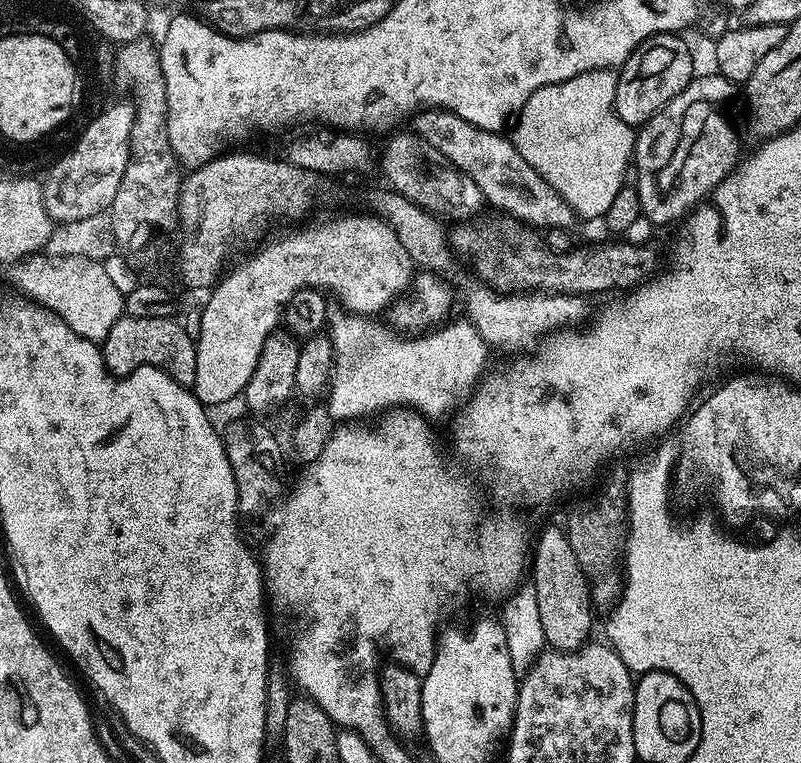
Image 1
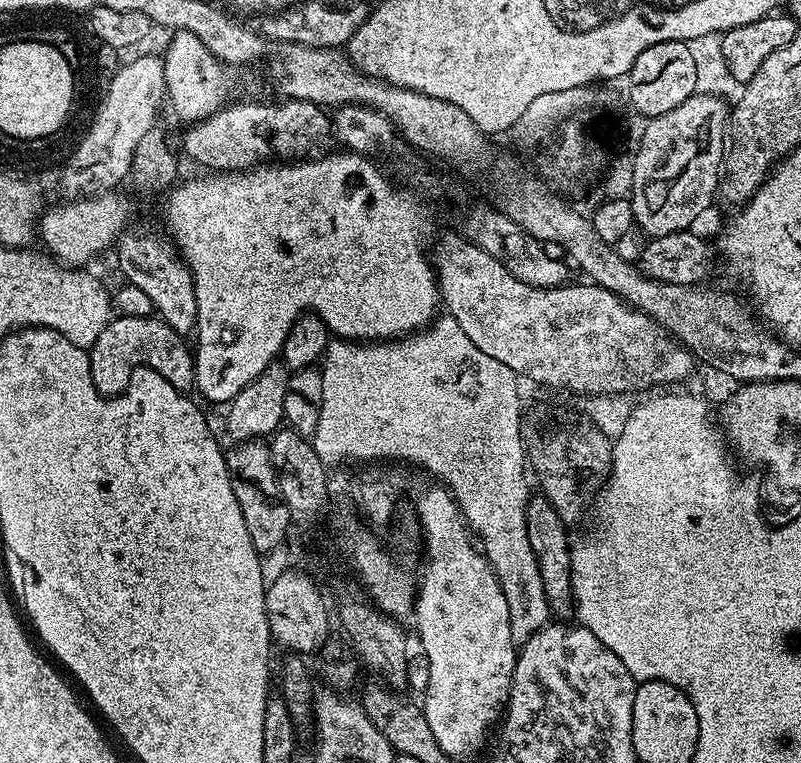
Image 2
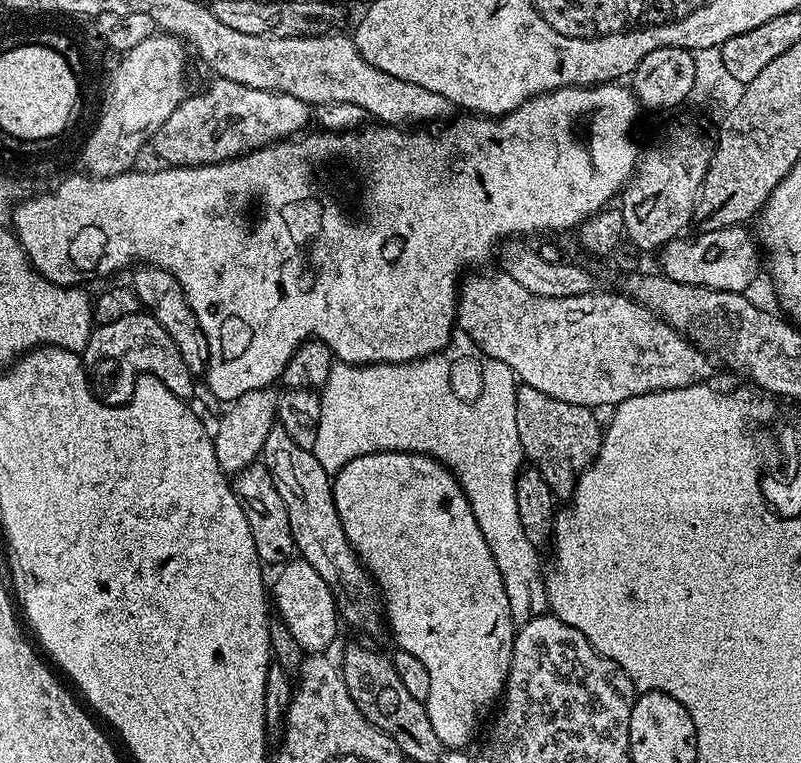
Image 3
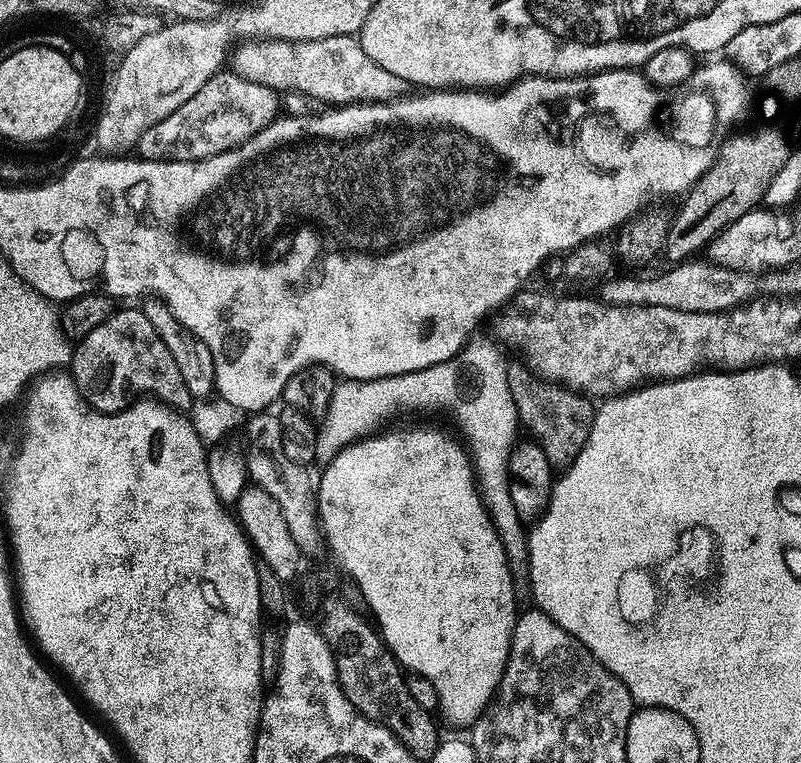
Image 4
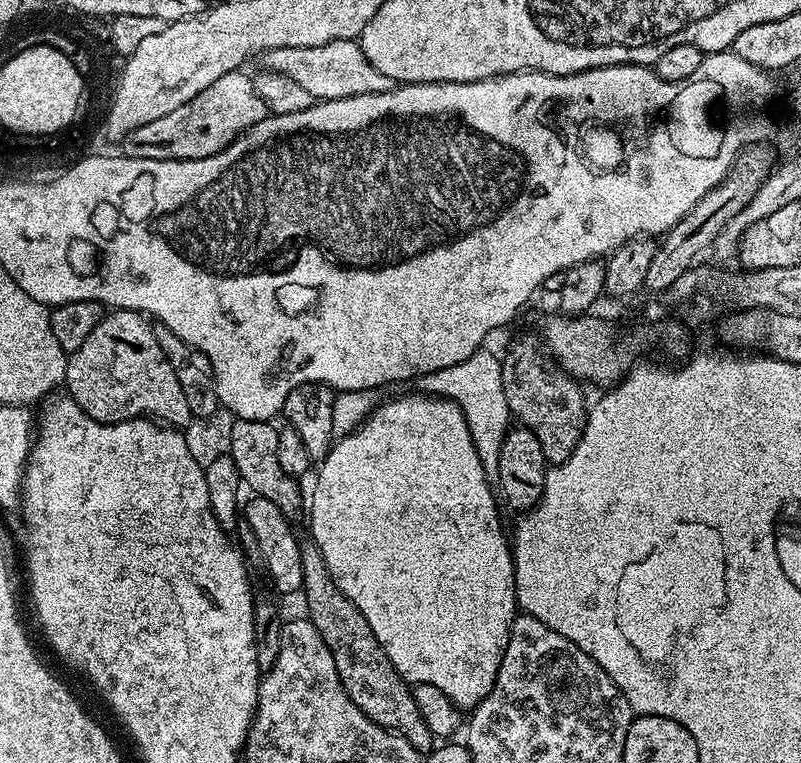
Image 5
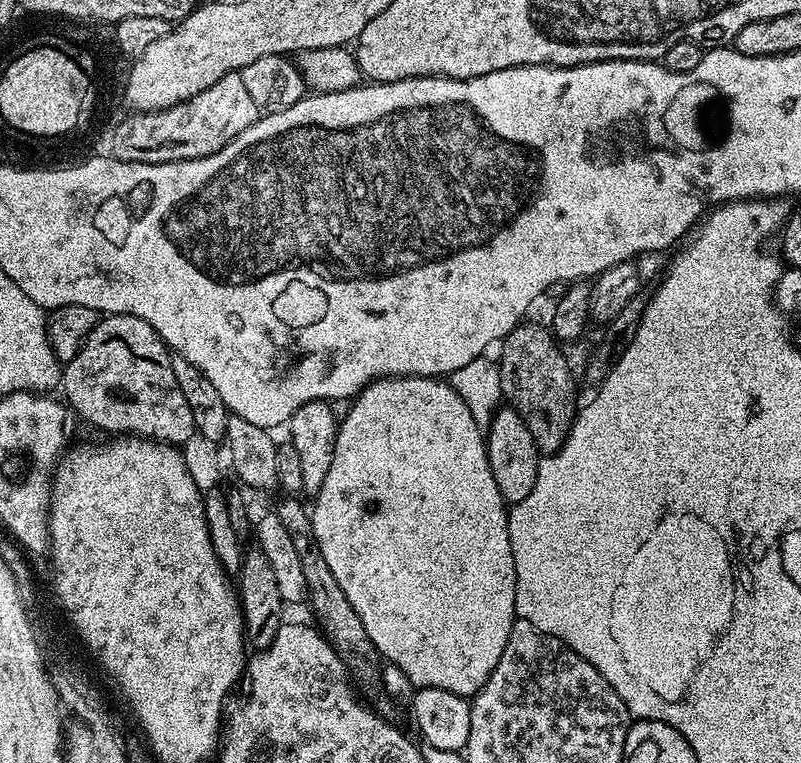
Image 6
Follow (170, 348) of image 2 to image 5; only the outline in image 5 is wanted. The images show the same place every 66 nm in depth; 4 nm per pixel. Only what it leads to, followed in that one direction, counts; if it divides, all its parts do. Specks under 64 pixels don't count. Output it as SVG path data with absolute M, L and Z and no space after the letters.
M112 310L105 315L90 338L73 348L64 375L67 395L90 418L103 424L123 420L155 418L169 426L188 426L194 417L174 374L174 366L160 345L157 329L152 329L136 310Z

